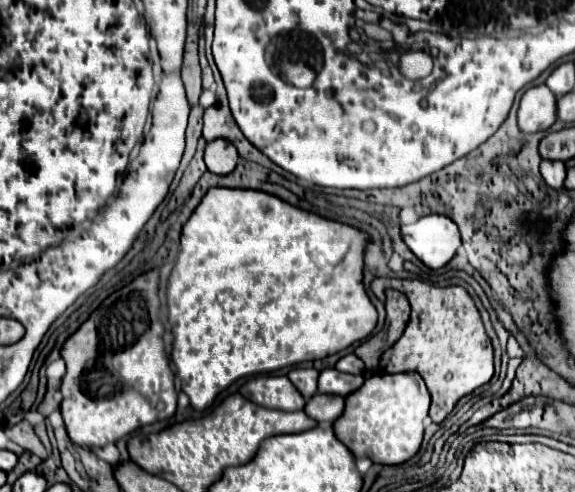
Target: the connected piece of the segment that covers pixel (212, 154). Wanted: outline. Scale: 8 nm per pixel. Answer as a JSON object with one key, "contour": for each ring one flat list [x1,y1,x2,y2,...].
{"contour":[[212,140,206,146,204,162,212,174,230,174,236,168,238,152,228,140]]}

